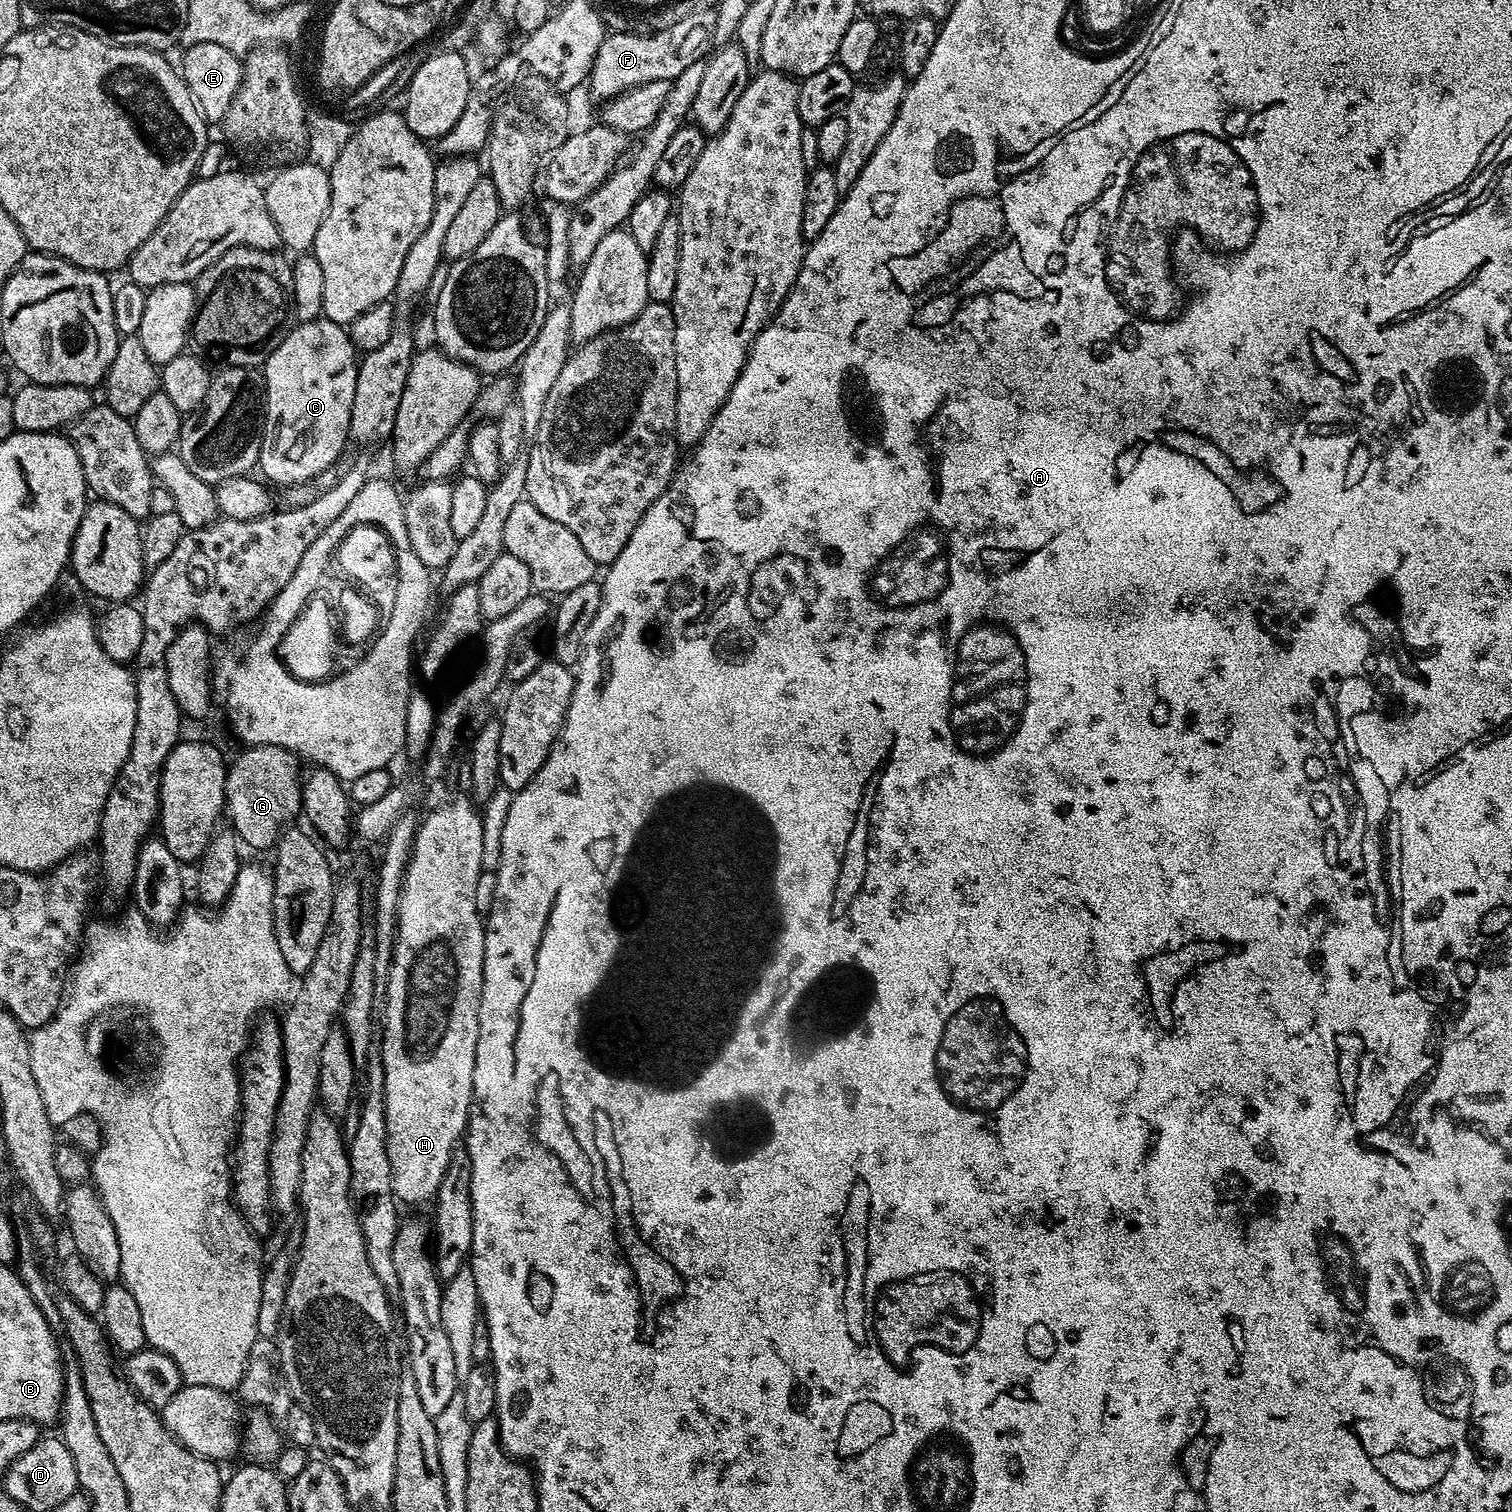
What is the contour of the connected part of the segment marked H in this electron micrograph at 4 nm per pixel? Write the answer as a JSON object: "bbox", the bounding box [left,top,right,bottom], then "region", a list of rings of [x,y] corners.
{"bbox":[378,795,486,1204],"region":[[[467,795],[456,796],[453,800],[445,802],[441,808],[436,808],[432,813],[425,815],[420,821],[420,827],[417,830],[417,834],[413,842],[413,850],[409,856],[408,868],[405,870],[404,885],[401,887],[400,906],[398,908],[398,916],[396,918],[396,945],[392,948],[392,965],[388,972],[388,986],[386,989],[386,995],[388,995],[388,1001],[384,1004],[384,1037],[379,1037],[378,1051],[380,1054],[380,1061],[384,1067],[384,1109],[386,1110],[386,1150],[388,1151],[388,1157],[390,1158],[390,1170],[392,1171],[392,1189],[396,1191],[397,1201],[403,1202],[404,1200],[408,1204],[424,1204],[427,1202],[435,1201],[436,1191],[442,1186],[442,1178],[446,1174],[448,1169],[449,1158],[452,1153],[457,1151],[459,1142],[461,1143],[462,1137],[465,1135],[468,1122],[470,1119],[470,1113],[468,1111],[474,1108],[474,1101],[472,1098],[472,1087],[474,1086],[474,1058],[478,1054],[478,1006],[480,1005],[480,999],[482,998],[482,982],[484,981],[484,926],[486,923],[485,917],[478,910],[477,895],[478,895],[478,882],[481,873],[485,871],[486,865],[484,865],[484,820],[480,817],[480,812],[475,808],[477,805],[473,803]]]}

